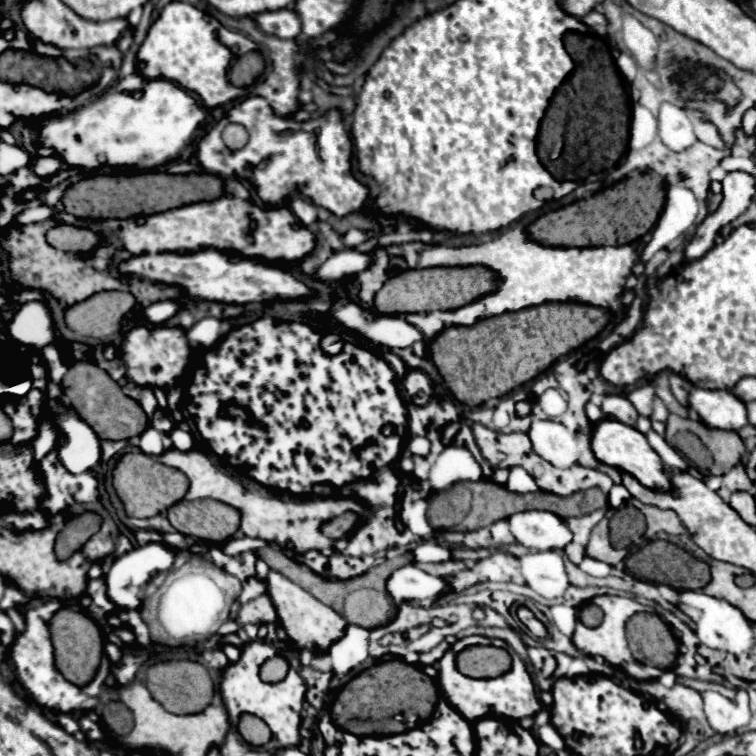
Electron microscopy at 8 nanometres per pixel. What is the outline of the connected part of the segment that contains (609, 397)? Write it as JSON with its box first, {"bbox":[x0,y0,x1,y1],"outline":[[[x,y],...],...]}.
{"bbox":[602,394,638,426],"outline":[[[606,394],[602,400],[602,412],[628,426],[636,426],[638,420],[636,408],[624,394]]]}

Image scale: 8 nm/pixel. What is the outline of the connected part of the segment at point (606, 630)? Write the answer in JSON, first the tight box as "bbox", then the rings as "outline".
{"bbox":[572,596,662,680],"outline":[[[596,596],[592,598],[594,604],[598,604],[604,612],[604,622],[596,628],[586,628],[582,626],[580,622],[576,624],[576,630],[572,634],[572,642],[576,644],[576,648],[582,652],[582,654],[588,654],[588,656],[602,656],[604,660],[608,660],[610,664],[614,666],[620,666],[624,672],[628,672],[632,678],[638,678],[638,680],[654,680],[662,674],[662,670],[654,668],[654,666],[646,666],[638,660],[634,660],[634,656],[630,654],[628,650],[628,644],[626,644],[626,636],[624,636],[624,624],[626,620],[636,614],[636,612],[646,612],[650,610],[648,606],[642,606],[640,602],[632,600],[632,598],[624,598],[624,596]]]}

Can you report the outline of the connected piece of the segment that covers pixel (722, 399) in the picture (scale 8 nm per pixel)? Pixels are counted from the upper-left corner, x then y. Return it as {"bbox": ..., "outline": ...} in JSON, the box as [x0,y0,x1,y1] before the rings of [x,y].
{"bbox":[688,388,748,430],"outline":[[[692,388],[688,396],[688,408],[710,428],[740,430],[748,424],[744,402],[730,390]]]}

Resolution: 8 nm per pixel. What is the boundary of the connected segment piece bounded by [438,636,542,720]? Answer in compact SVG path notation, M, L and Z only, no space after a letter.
M468 636L468 638L462 638L458 640L454 646L450 646L450 650L440 658L438 662L438 684L444 692L444 696L448 698L448 702L466 718L466 720L480 720L484 716L506 716L506 718L512 718L512 720L520 720L524 716L534 716L542 704L538 700L538 694L536 694L536 686L522 662L522 658L514 652L512 652L512 668L510 672L498 676L498 678L488 678L488 680L476 680L476 678L468 678L464 676L458 668L456 668L456 662L454 662L454 656L458 656L464 648L472 646L472 644L490 644L490 646L508 646L504 640L496 640L496 638L486 638L486 636Z

